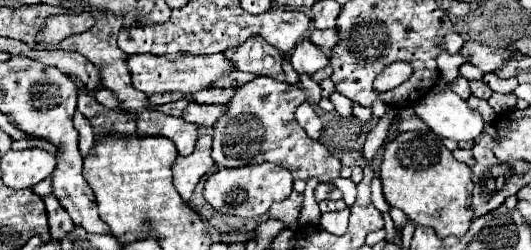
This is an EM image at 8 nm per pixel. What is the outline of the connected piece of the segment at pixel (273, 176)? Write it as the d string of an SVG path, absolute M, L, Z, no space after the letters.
M272 163L246 165L238 169L220 169L208 177L204 185L204 199L218 213L240 215L240 217L260 217L270 209L272 203L278 203L292 193L292 181L294 179L290 171Z

